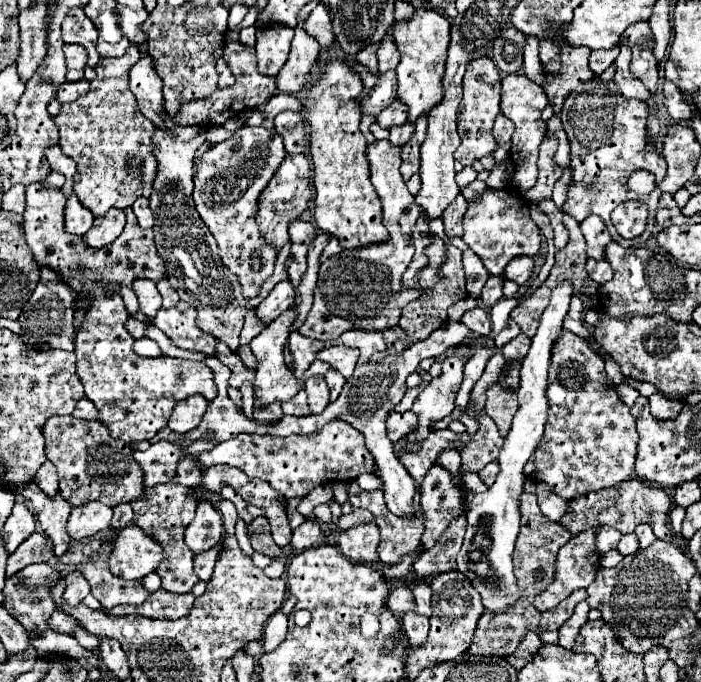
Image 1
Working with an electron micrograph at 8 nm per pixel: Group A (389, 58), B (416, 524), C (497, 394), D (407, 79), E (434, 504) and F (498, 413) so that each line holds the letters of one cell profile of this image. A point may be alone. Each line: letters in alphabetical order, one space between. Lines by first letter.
A
B
C F
D
E

